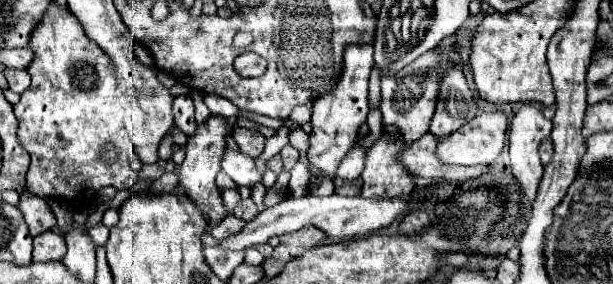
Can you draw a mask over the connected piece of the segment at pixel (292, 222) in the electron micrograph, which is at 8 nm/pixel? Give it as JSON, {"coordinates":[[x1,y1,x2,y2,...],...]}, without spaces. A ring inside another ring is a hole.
{"coordinates":[[307,195,307,197,299,197,299,199,285,197,279,205,265,209,253,221,249,221,239,235,233,235,233,239,221,241,221,245,229,247,229,249,247,249,251,245,265,243,273,235,299,231,309,225,321,229,329,237,339,237,339,239,363,237,363,235,369,235,369,233,389,225,395,217,399,217,407,209,411,209,409,199,411,199,409,195,397,197,397,199,363,199,363,197,343,197,343,195,329,195,329,197]]}

